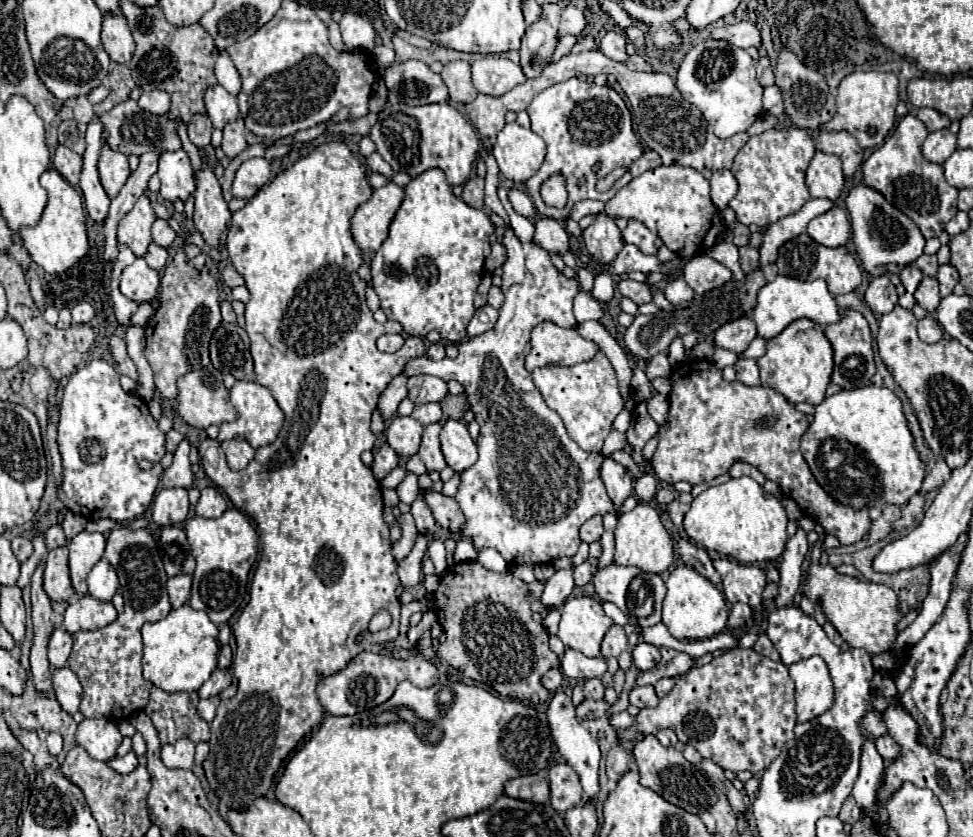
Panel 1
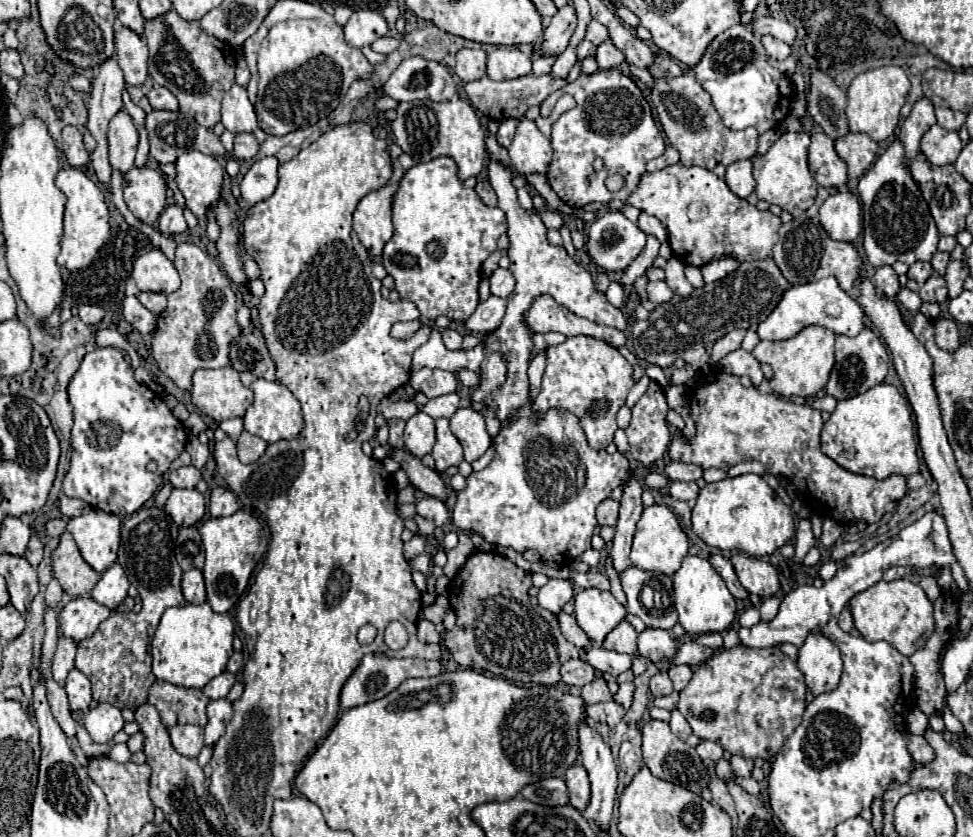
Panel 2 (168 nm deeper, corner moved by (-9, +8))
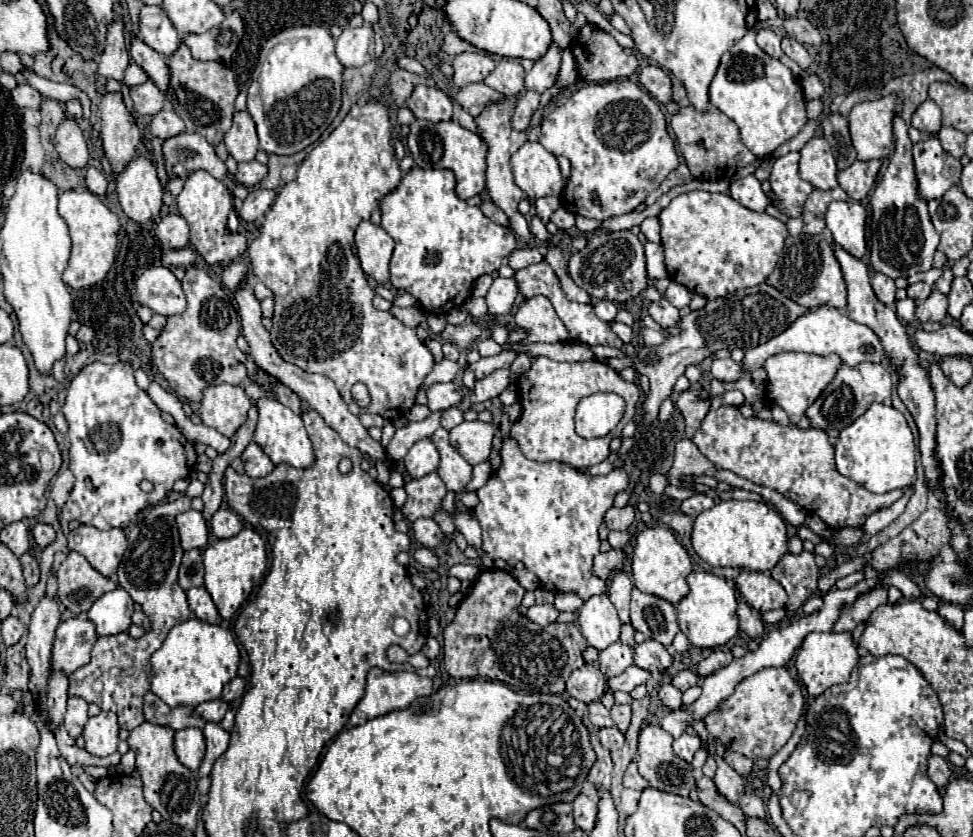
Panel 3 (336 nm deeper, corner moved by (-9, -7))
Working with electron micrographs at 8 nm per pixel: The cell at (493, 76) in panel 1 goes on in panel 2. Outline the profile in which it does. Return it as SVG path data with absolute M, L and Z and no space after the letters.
M499 47L489 53L487 75L493 81L517 79L531 73L531 59L523 55L517 47Z

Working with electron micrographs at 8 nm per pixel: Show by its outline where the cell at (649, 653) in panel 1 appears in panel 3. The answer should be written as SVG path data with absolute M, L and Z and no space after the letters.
M645 640L635 646L635 664L647 672L667 672L673 664L673 656L657 640Z

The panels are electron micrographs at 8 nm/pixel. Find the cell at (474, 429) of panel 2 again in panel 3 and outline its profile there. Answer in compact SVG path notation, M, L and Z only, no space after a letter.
M481 420L461 422L451 430L451 444L471 466L475 466L489 458L493 434L495 434L493 424Z

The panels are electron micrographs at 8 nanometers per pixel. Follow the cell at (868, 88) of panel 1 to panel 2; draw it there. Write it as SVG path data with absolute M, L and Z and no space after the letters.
M879 67L857 75L847 91L845 115L849 121L849 129L853 133L867 133L877 143L891 139L899 123L899 109L907 99L909 87L909 79L901 67Z

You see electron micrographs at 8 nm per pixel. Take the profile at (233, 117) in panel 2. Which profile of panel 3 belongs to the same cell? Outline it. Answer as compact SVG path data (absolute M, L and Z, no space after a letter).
M235 112L233 114L233 124L225 132L223 138L229 154L237 162L249 162L255 158L257 152L257 132L255 132L255 122L249 116L249 112Z

